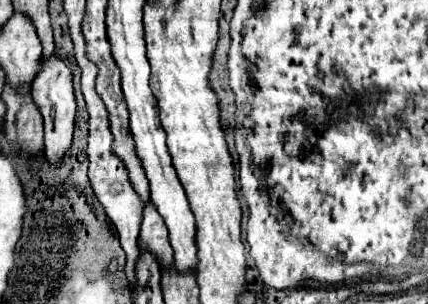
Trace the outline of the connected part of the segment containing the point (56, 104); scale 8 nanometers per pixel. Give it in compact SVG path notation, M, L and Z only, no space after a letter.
M55 55L49 61L41 61L43 71L39 73L39 79L31 85L31 97L37 103L41 115L43 115L43 125L45 125L45 157L51 165L59 165L61 159L69 153L71 139L73 139L73 119L75 119L75 95L73 95L73 75L69 67L59 61Z

